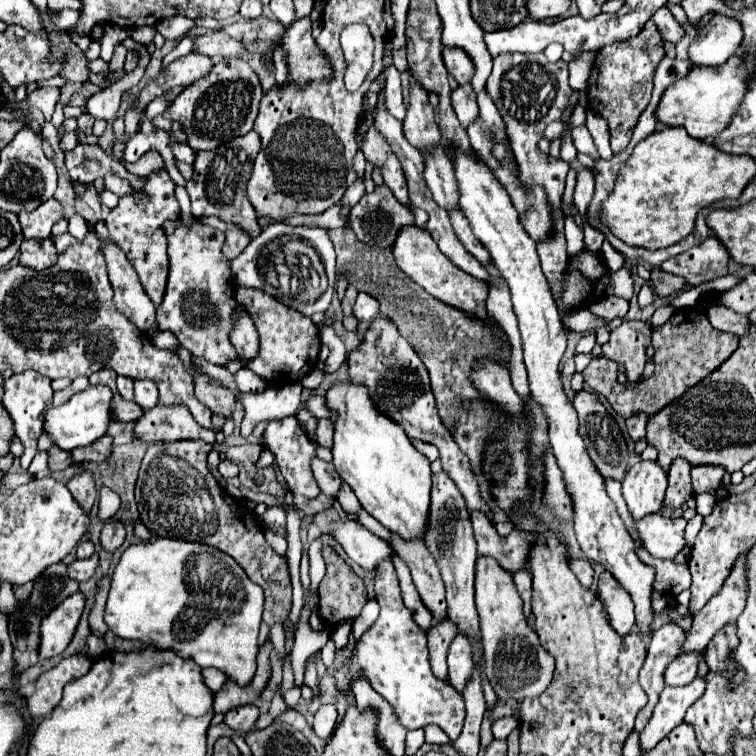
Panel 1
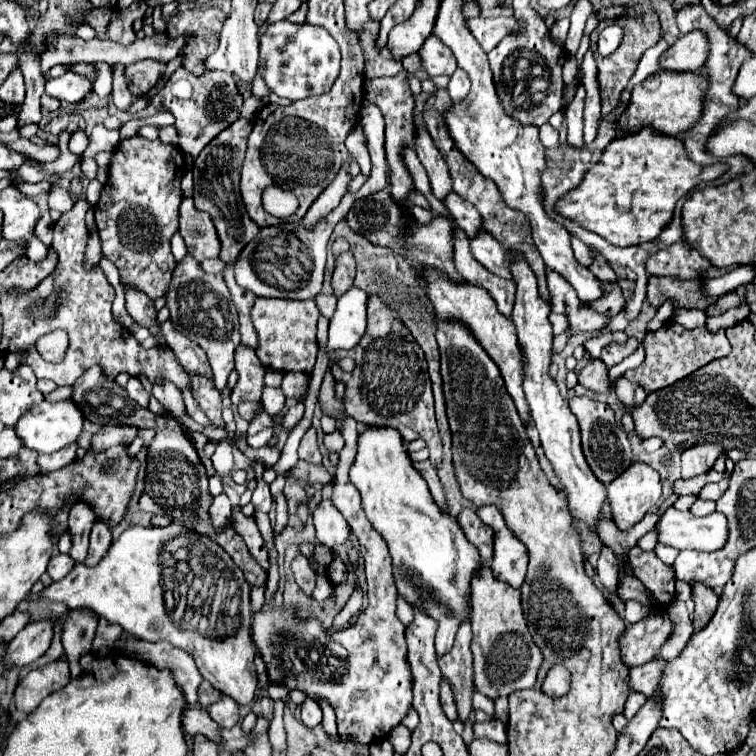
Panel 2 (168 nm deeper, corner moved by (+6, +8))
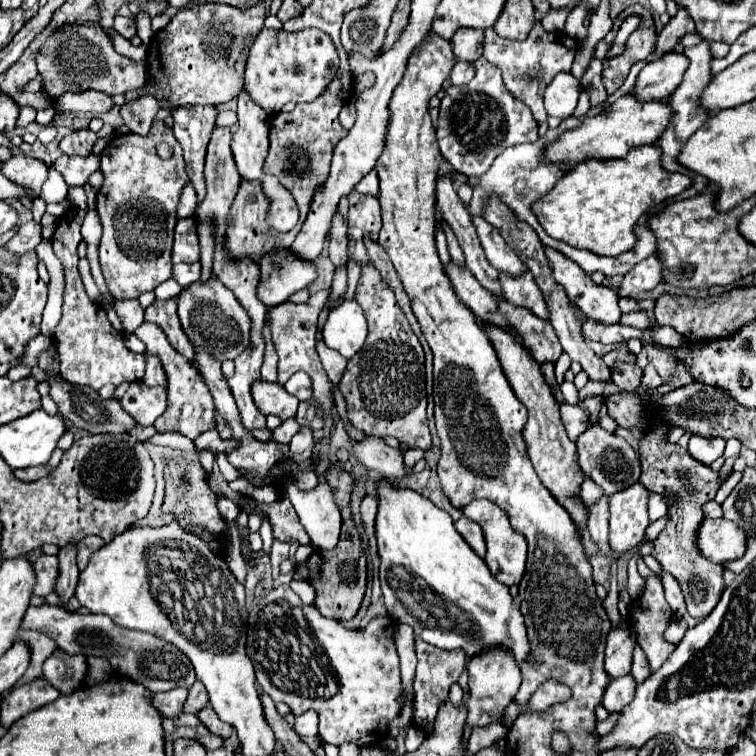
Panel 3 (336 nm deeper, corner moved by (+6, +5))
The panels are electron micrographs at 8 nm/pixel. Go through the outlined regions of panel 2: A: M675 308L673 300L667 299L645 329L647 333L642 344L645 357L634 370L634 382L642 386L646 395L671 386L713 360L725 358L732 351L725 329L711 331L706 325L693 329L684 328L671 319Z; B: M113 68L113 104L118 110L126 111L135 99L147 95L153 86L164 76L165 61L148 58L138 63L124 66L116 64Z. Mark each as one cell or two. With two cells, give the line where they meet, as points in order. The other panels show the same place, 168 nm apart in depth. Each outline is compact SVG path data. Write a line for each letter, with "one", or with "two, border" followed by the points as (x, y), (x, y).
A: two, border (670, 319), (654, 331), (647, 333)
B: two, border (125, 67), (124, 76), (127, 90), (134, 99)

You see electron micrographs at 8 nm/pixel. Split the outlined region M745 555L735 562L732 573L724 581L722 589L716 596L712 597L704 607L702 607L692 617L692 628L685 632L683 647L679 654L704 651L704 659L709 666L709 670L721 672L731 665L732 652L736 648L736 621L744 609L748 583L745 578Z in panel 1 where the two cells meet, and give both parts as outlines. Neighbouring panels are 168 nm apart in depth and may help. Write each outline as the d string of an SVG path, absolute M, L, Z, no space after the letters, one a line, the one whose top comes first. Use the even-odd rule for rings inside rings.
M743 555L735 562L734 569L732 569L732 573L724 581L720 592L692 616L692 628L685 632L683 647L680 648L679 654L702 652L708 642L713 640L717 629L729 623L736 623L738 616L740 616L742 609L744 609L747 598L748 583L745 578L745 562L746 557Z
M729 623L717 629L713 640L704 647L704 659L709 670L721 672L731 665L732 652L736 648L736 623Z

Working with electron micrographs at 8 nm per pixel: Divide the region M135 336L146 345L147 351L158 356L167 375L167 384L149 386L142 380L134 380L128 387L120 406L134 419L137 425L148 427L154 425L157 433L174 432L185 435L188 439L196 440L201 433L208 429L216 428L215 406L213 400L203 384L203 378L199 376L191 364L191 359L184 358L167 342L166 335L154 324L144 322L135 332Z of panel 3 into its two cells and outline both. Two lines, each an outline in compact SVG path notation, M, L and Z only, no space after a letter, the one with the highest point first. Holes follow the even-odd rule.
M144 322L135 332L135 336L142 340L146 345L147 351L152 355L158 356L164 371L167 375L167 400L168 410L162 414L161 418L156 419L154 427L157 433L174 432L185 435L188 439L196 440L201 433L208 429L216 428L215 406L213 400L203 384L203 378L199 376L198 370L195 370L191 364L191 359L184 358L167 342L166 335L154 324Z
M134 380L119 401L126 414L142 427L154 425L169 408L166 385L152 387L142 380Z

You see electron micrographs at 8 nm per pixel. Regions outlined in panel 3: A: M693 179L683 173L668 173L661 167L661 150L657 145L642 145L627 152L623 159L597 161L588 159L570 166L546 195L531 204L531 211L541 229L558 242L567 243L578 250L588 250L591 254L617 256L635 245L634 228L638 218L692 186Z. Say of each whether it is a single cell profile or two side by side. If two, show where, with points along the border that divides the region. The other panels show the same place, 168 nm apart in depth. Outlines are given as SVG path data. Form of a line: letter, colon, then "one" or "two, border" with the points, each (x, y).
A: one

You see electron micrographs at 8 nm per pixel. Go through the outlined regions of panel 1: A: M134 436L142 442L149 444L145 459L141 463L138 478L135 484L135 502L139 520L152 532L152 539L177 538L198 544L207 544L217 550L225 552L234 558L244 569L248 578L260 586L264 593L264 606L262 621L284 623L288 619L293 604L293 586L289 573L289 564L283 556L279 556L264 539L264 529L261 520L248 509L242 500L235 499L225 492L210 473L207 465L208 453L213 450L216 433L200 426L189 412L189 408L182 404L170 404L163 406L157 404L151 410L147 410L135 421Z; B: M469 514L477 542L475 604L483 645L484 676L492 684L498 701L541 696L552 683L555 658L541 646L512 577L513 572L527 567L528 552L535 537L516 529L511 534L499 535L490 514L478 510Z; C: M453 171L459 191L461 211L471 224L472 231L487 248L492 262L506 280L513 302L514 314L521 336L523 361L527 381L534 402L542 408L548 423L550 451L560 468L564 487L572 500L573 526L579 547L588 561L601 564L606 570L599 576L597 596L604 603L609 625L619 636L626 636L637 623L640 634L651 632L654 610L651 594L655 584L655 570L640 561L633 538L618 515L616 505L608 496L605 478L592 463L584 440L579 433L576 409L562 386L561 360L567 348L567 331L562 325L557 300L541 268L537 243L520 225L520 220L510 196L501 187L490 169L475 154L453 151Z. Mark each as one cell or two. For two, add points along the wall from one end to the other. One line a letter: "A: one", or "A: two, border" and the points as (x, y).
A: two, border (150, 445), (153, 442), (168, 442), (188, 438), (198, 438), (211, 445)
B: two, border (478, 556), (487, 555), (492, 557), (511, 573)
C: two, border (606, 571), (631, 597), (634, 604), (635, 622)

